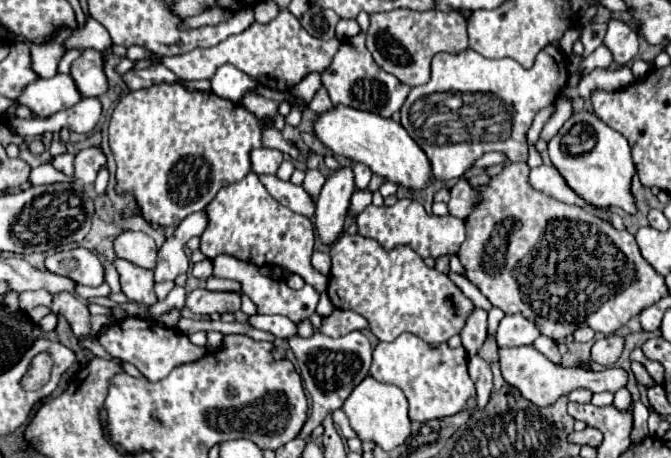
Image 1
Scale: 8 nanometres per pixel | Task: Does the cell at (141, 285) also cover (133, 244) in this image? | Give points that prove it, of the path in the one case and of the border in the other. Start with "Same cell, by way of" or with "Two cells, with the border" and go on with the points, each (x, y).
Two cells, with the border (118, 257), (131, 262), (131, 264), (135, 264), (135, 266), (154, 271)

